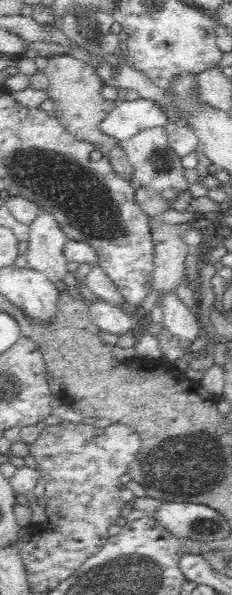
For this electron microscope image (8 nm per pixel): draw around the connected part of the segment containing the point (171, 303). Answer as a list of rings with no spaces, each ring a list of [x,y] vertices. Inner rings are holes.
[[[175,291],[162,295],[162,299],[164,328],[174,334],[180,342],[194,342],[201,334],[196,314],[182,303]]]

